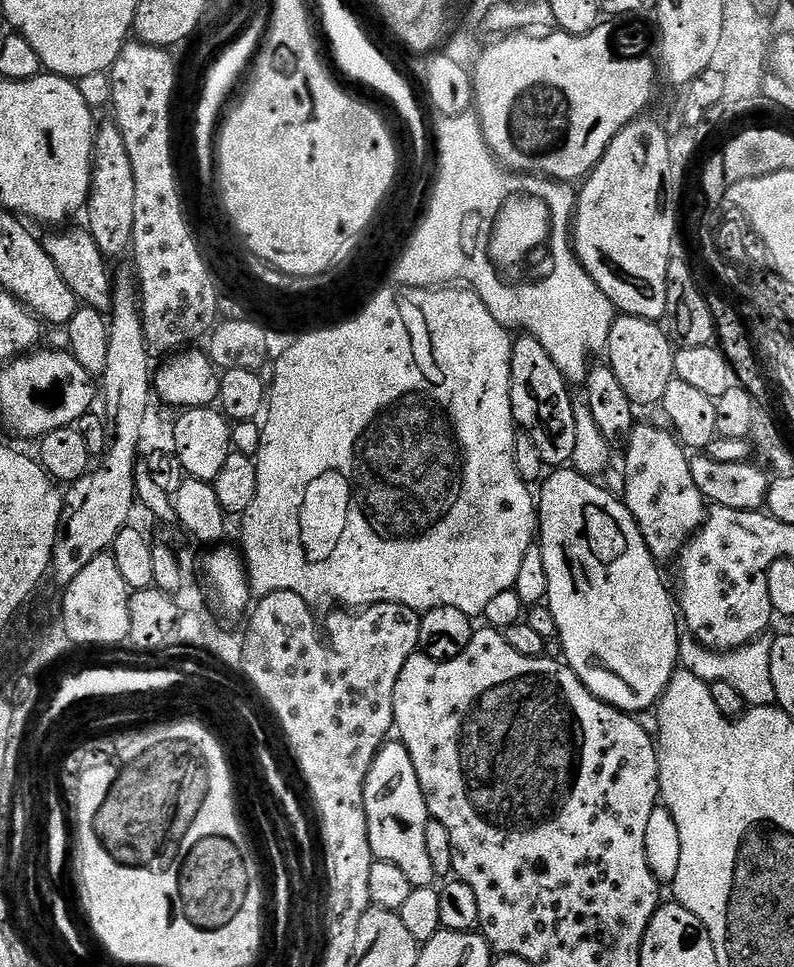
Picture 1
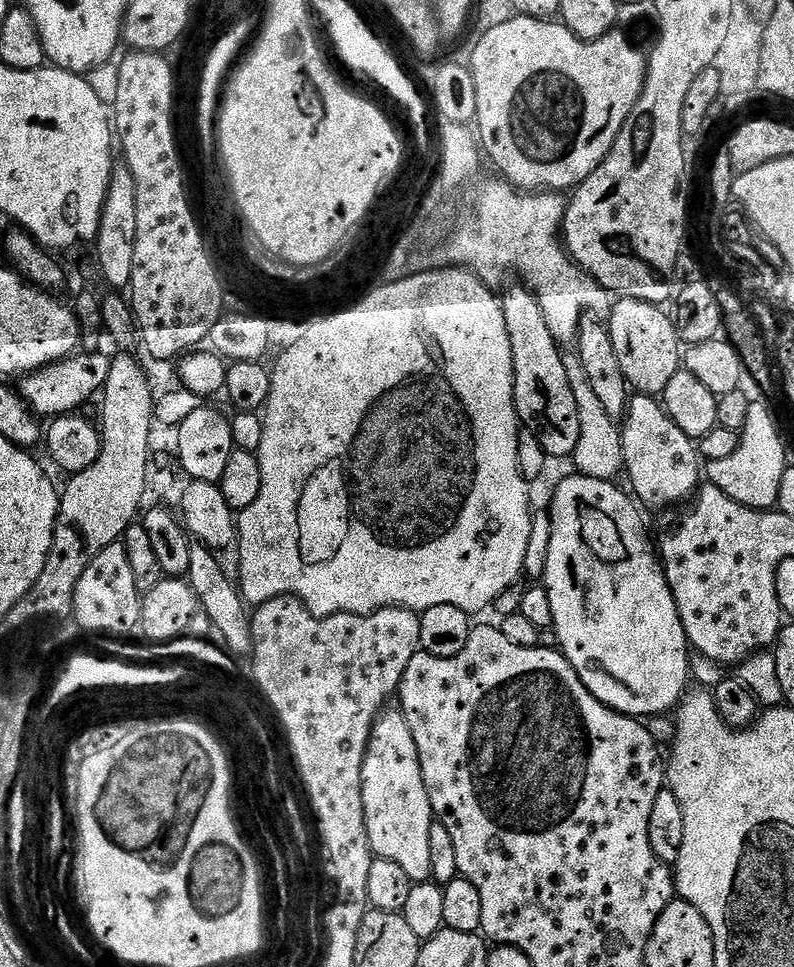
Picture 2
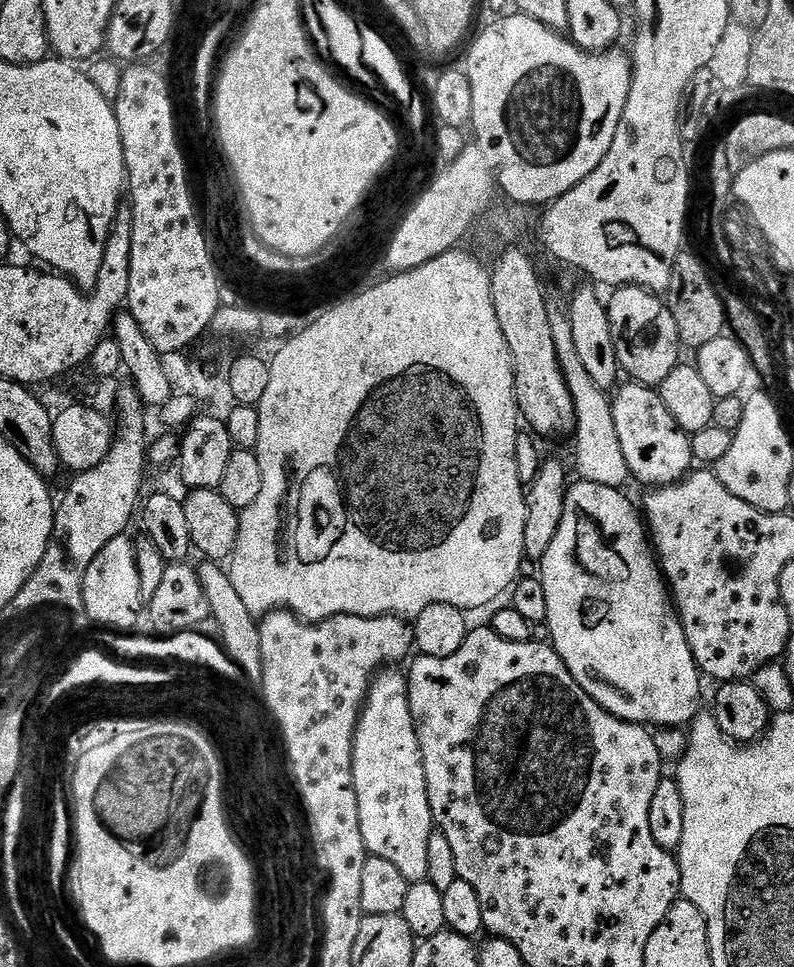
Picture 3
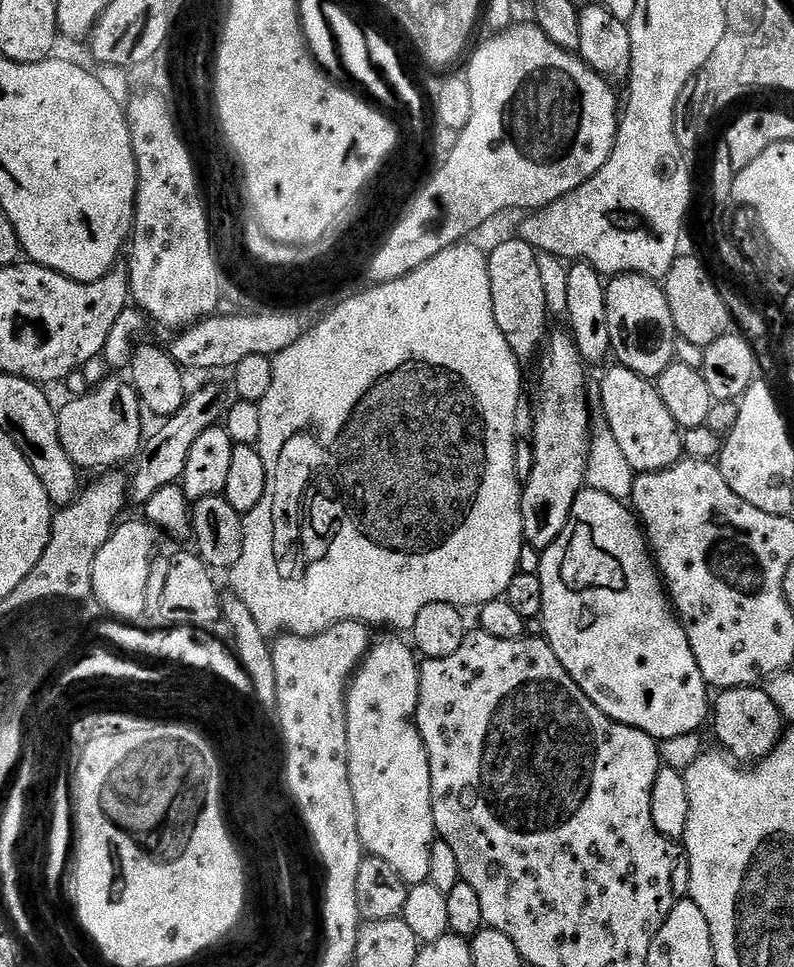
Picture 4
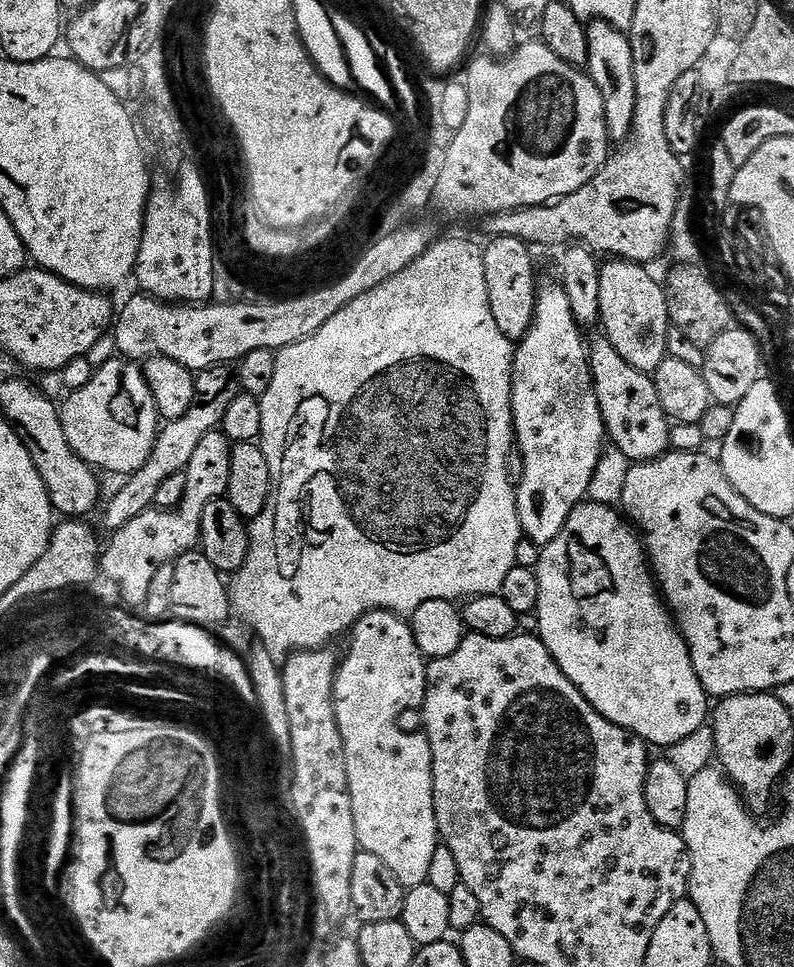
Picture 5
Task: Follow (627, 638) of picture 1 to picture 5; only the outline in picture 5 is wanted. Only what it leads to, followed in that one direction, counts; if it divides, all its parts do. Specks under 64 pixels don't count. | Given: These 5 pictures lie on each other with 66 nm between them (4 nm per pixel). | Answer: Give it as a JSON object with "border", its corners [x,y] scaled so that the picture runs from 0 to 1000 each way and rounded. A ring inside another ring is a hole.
{"border":[[[733,519],[713,536],[713,544],[690,563],[684,564],[680,580],[673,583],[675,597],[678,598],[678,627],[673,634],[673,642],[680,650],[678,657],[680,663],[688,668],[688,672],[703,685],[708,697],[723,705],[723,709],[768,747],[783,751],[790,757],[798,757],[811,764],[812,769],[825,771],[832,776],[840,776],[848,769],[859,767],[859,763],[874,759],[874,755],[888,752],[894,745],[894,721],[888,716],[884,705],[879,705],[879,697],[874,697],[874,685],[869,685],[869,672],[864,668],[861,658],[851,647],[851,642],[829,607],[829,601],[814,578],[814,568],[807,555],[798,549],[797,543],[775,524],[766,524],[758,521]]]}

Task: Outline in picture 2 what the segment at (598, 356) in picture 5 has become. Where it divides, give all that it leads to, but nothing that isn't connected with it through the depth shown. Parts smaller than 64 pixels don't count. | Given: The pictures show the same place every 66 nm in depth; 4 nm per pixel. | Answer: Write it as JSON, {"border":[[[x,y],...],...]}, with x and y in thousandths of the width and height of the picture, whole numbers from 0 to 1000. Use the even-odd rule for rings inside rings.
{"border":[[[815,407],[795,411],[781,451],[786,459],[785,487],[791,488],[795,508],[812,526],[846,525],[873,516],[884,501],[884,476],[878,460],[849,441],[827,411]]]}

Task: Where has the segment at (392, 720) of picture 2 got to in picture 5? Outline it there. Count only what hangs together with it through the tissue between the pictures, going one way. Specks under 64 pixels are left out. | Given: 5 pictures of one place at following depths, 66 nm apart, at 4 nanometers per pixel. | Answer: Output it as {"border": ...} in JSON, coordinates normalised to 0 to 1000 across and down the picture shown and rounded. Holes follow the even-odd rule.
{"border":[[[462,633],[455,637],[441,650],[443,659],[438,662],[438,675],[431,678],[423,692],[423,704],[421,705],[421,734],[426,743],[426,755],[431,759],[431,771],[436,776],[436,805],[438,806],[438,816],[441,817],[441,829],[446,834],[446,858],[451,862],[451,871],[457,880],[471,883],[475,887],[481,887],[486,896],[491,896],[491,901],[496,903],[496,908],[506,912],[506,916],[513,920],[521,916],[531,916],[539,913],[542,904],[542,891],[547,888],[547,879],[552,875],[552,861],[549,859],[549,843],[547,842],[547,821],[544,820],[544,781],[542,780],[542,767],[533,756],[513,757],[504,753],[503,745],[513,736],[533,733],[534,719],[539,716],[539,687],[537,679],[526,672],[526,664],[521,664],[519,646],[508,637],[500,637],[497,633]]]}

